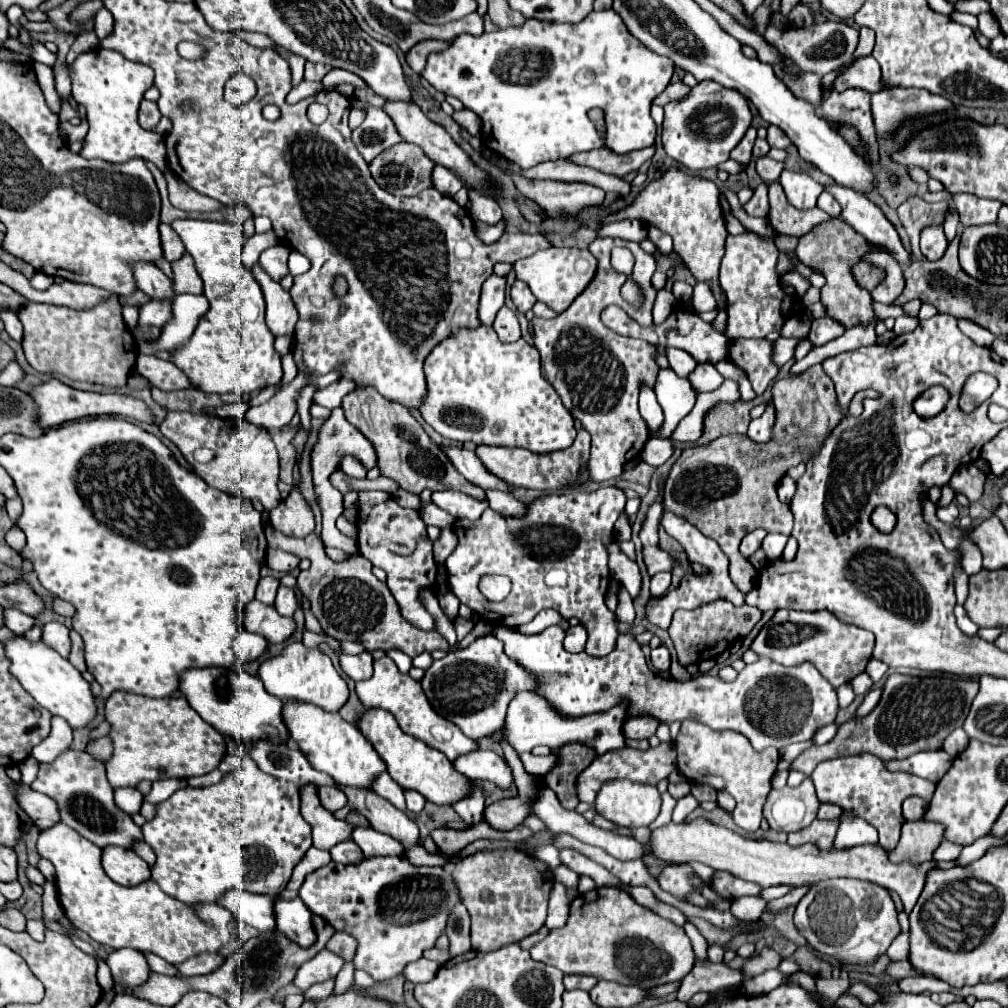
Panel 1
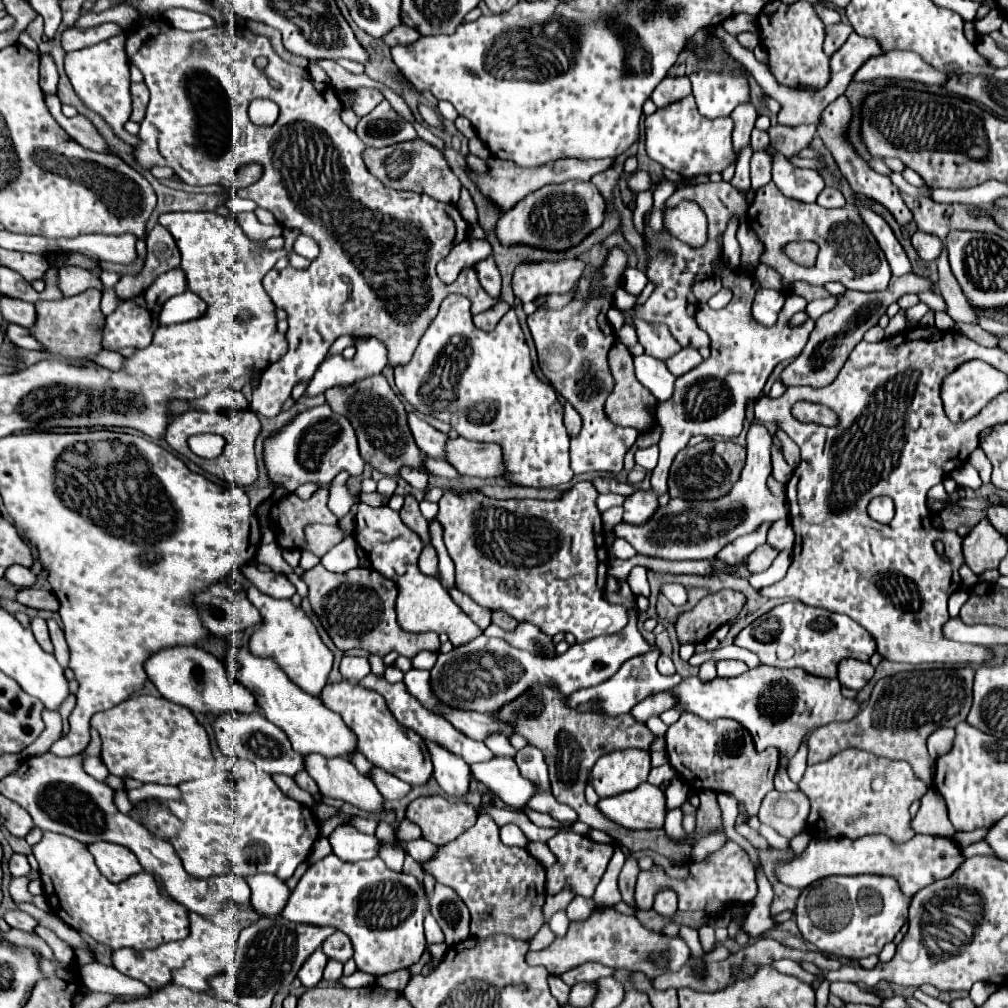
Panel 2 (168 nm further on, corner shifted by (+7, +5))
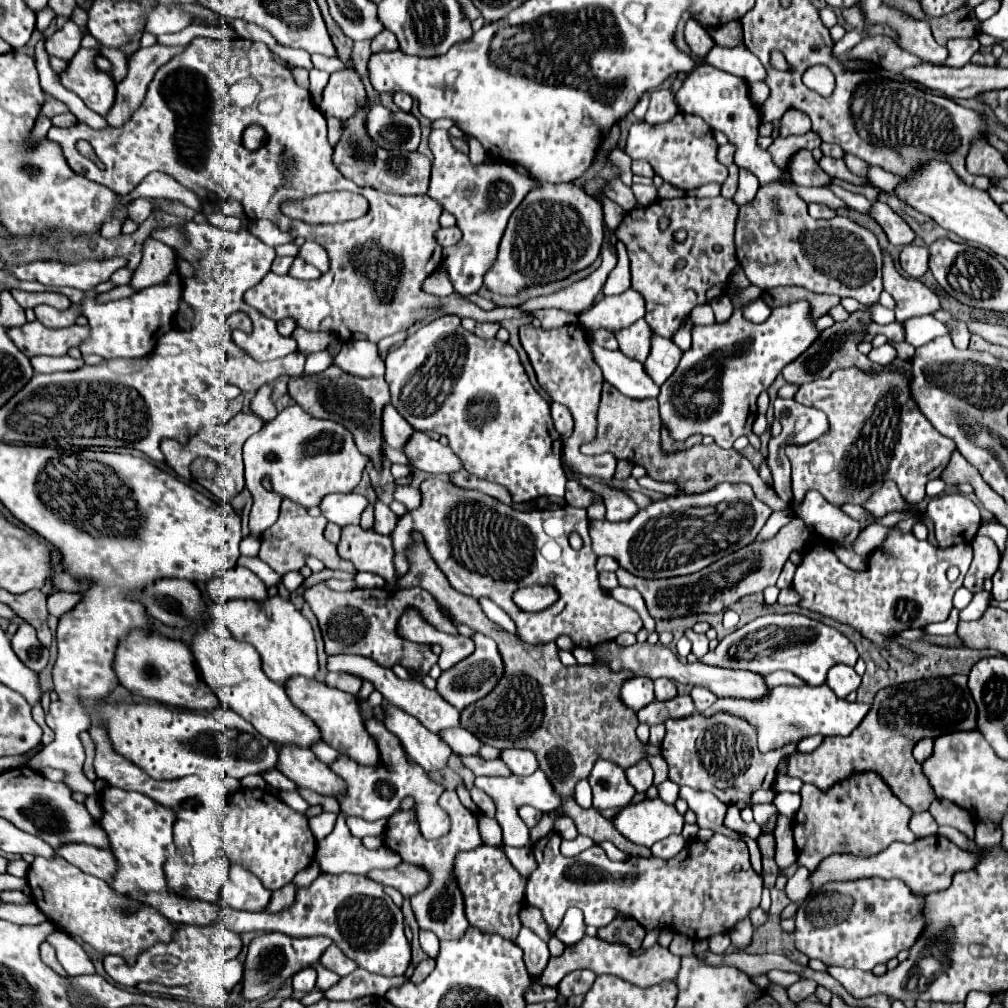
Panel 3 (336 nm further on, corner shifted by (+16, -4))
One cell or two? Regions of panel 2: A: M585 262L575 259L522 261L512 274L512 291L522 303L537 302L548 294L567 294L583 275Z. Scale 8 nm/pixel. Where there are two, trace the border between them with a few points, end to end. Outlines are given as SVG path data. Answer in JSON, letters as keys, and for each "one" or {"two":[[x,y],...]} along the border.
{"A":"one"}

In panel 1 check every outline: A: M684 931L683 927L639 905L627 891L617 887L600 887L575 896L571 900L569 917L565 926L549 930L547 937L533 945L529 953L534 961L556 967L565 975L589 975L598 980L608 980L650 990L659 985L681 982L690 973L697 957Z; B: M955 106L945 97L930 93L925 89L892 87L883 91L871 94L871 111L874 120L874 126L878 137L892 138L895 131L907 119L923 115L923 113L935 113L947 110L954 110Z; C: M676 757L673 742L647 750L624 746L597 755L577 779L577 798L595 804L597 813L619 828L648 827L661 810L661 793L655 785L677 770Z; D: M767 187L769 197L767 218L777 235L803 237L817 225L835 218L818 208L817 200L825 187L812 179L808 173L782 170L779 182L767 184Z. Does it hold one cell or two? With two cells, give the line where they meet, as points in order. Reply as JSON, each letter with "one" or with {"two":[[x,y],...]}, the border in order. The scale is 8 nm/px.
{"A":"one","B":"one","C":{"two":[[654,786],[616,778],[606,781],[599,788],[594,798],[595,803]]},"D":{"two":[[779,182],[785,198],[795,208],[808,209],[816,207]]}}

